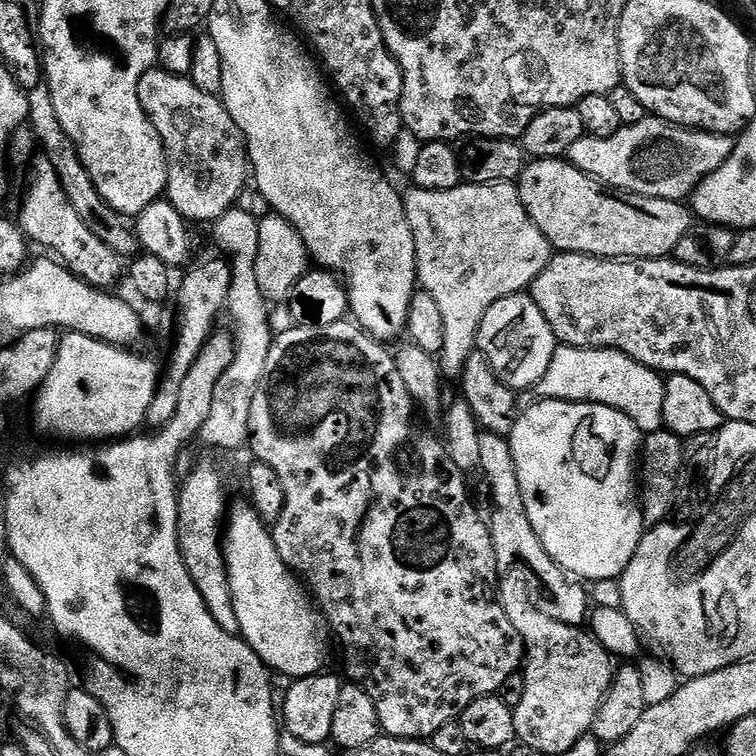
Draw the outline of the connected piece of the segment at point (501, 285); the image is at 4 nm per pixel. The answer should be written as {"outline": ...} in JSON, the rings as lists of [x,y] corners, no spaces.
{"outline":[[[462,182],[454,190],[446,190],[445,192],[422,190],[415,186],[409,187],[409,189],[409,192],[405,191],[403,193],[403,198],[406,218],[410,222],[410,230],[414,234],[416,279],[419,287],[423,289],[423,291],[428,292],[430,298],[434,298],[434,303],[437,304],[439,312],[442,313],[442,322],[446,325],[446,342],[442,342],[442,350],[438,357],[440,367],[447,377],[448,375],[459,377],[461,373],[463,373],[466,362],[472,357],[473,352],[477,351],[478,345],[476,339],[480,333],[482,318],[486,318],[486,310],[490,310],[490,306],[494,306],[494,302],[498,302],[502,298],[506,298],[507,296],[519,296],[525,290],[531,289],[534,278],[538,278],[538,274],[542,274],[542,270],[546,270],[546,266],[551,262],[554,249],[552,243],[546,238],[546,234],[542,234],[542,230],[538,230],[538,226],[534,226],[530,214],[526,214],[526,206],[522,206],[520,190],[515,183],[469,184]]]}

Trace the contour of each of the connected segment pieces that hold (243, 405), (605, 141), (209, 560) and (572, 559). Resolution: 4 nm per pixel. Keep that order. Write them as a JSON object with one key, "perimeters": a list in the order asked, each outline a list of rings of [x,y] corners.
{"perimeters":[[[[235,206],[226,211],[212,226],[212,238],[224,252],[232,266],[232,280],[228,295],[228,314],[237,326],[234,331],[236,342],[235,358],[226,374],[219,379],[215,387],[214,403],[210,415],[200,431],[201,442],[222,448],[238,450],[249,443],[249,418],[253,406],[254,394],[265,374],[266,361],[272,349],[274,333],[270,321],[270,306],[258,285],[258,274],[254,265],[258,258],[260,223],[257,216]]],[[[645,115],[642,122],[621,126],[610,138],[594,138],[585,134],[570,146],[568,163],[587,176],[620,194],[687,201],[703,180],[730,158],[734,140],[698,128],[681,128],[659,116]]],[[[197,463],[188,479],[183,481],[178,492],[178,542],[180,553],[186,562],[186,570],[198,586],[198,594],[206,602],[210,614],[227,632],[239,633],[238,616],[228,585],[227,564],[224,561],[222,529],[226,524],[226,509],[229,507],[228,492],[224,489],[224,476],[212,464]]],[[[537,400],[534,404],[529,404],[516,417],[516,425],[510,437],[512,453],[514,454],[514,466],[518,466],[518,482],[522,486],[522,502],[526,502],[526,514],[530,518],[530,526],[534,526],[534,534],[546,546],[546,554],[558,562],[573,577],[581,581],[588,580],[612,580],[623,576],[626,566],[634,558],[634,554],[640,545],[646,531],[644,514],[641,501],[638,499],[638,457],[642,452],[642,433],[639,426],[626,414],[614,410],[610,406],[601,404],[575,404],[565,400]]]]}

